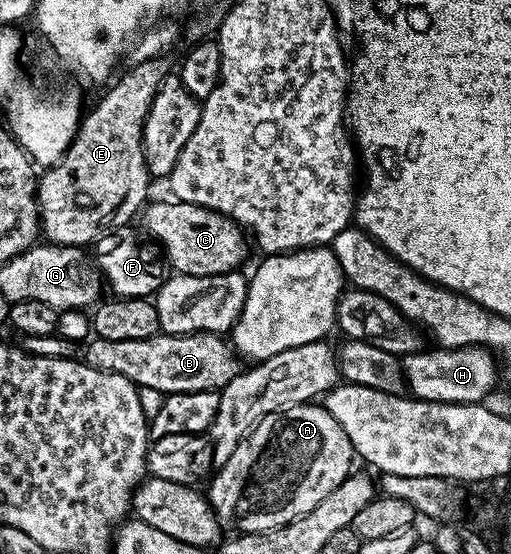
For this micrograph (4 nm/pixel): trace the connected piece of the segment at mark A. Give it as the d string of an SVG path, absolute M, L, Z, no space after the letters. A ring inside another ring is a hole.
M325 405L293 406L260 420L260 424L256 424L250 435L238 445L236 452L228 456L226 463L217 467L216 473L209 479L210 506L218 515L219 523L223 527L231 526L234 529L231 531L238 534L268 532L268 528L280 528L312 512L312 508L316 508L316 504L320 504L328 492L350 477L353 462L356 462L354 446L344 428L340 428L340 424L336 424L333 416L327 412Z

